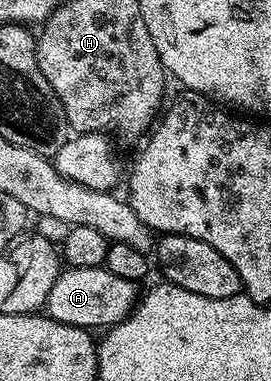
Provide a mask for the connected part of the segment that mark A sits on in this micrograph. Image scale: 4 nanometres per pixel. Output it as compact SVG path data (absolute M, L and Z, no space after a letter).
M105 266L67 267L60 270L53 289L49 289L45 314L58 323L68 323L74 327L106 329L123 322L141 298L140 284L124 277L117 277Z

